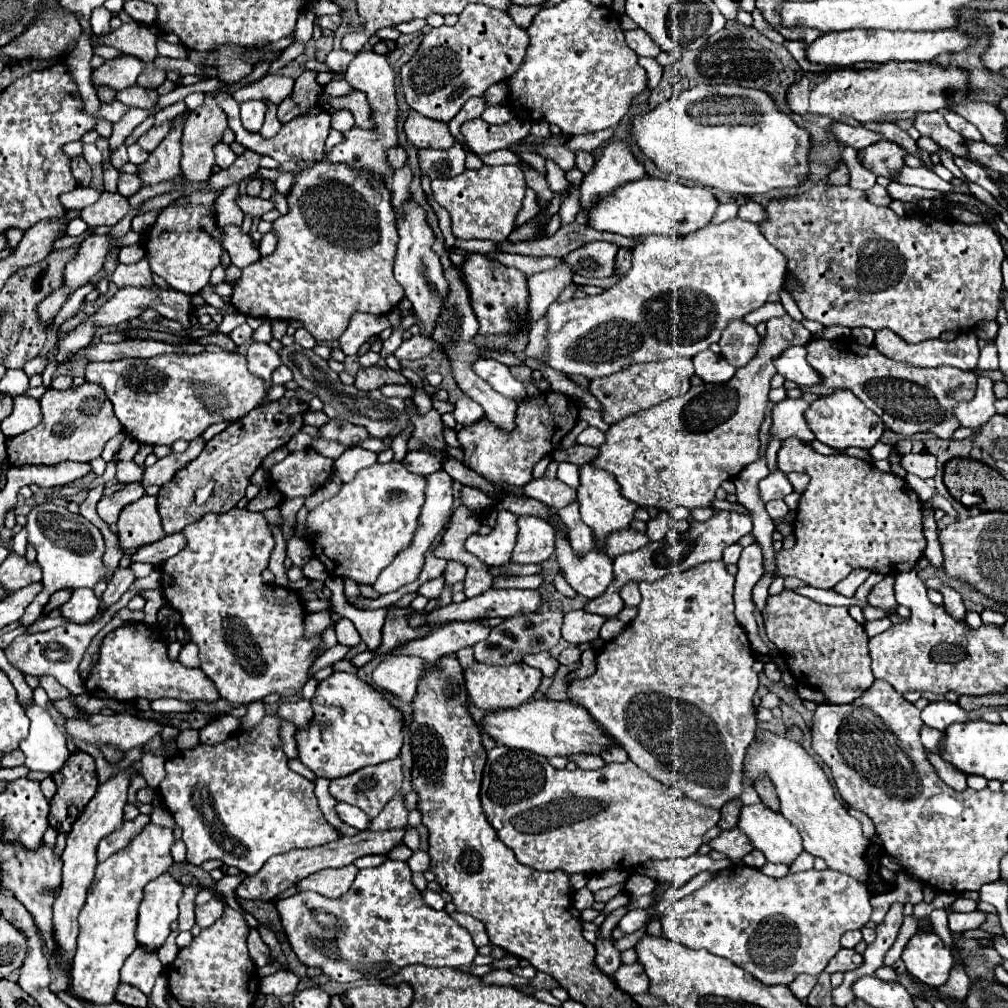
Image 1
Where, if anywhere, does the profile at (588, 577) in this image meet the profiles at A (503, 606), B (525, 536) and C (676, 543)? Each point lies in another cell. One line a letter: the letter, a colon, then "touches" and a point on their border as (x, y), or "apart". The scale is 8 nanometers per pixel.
A: apart
B: touches (555, 538)
C: touches (609, 585)

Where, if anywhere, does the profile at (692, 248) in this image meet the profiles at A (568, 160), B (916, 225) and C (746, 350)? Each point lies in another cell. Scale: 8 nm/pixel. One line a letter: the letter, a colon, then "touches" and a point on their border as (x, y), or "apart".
A: apart
B: touches (775, 247)
C: touches (727, 323)

